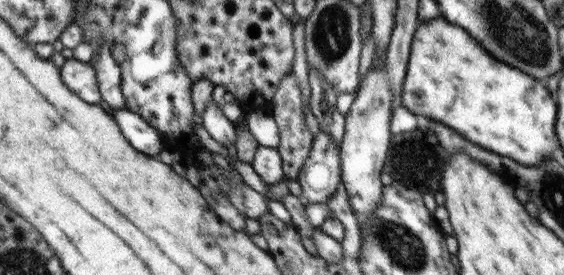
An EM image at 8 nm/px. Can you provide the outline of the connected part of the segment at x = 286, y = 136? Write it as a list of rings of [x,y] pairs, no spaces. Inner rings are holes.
[[[292,72],[282,78],[271,102],[272,113],[270,115],[274,117],[280,133],[280,146],[278,146],[277,152],[281,155],[283,171],[286,179],[297,180],[302,165],[310,156],[315,137],[312,136],[304,120],[303,94],[298,79]]]

